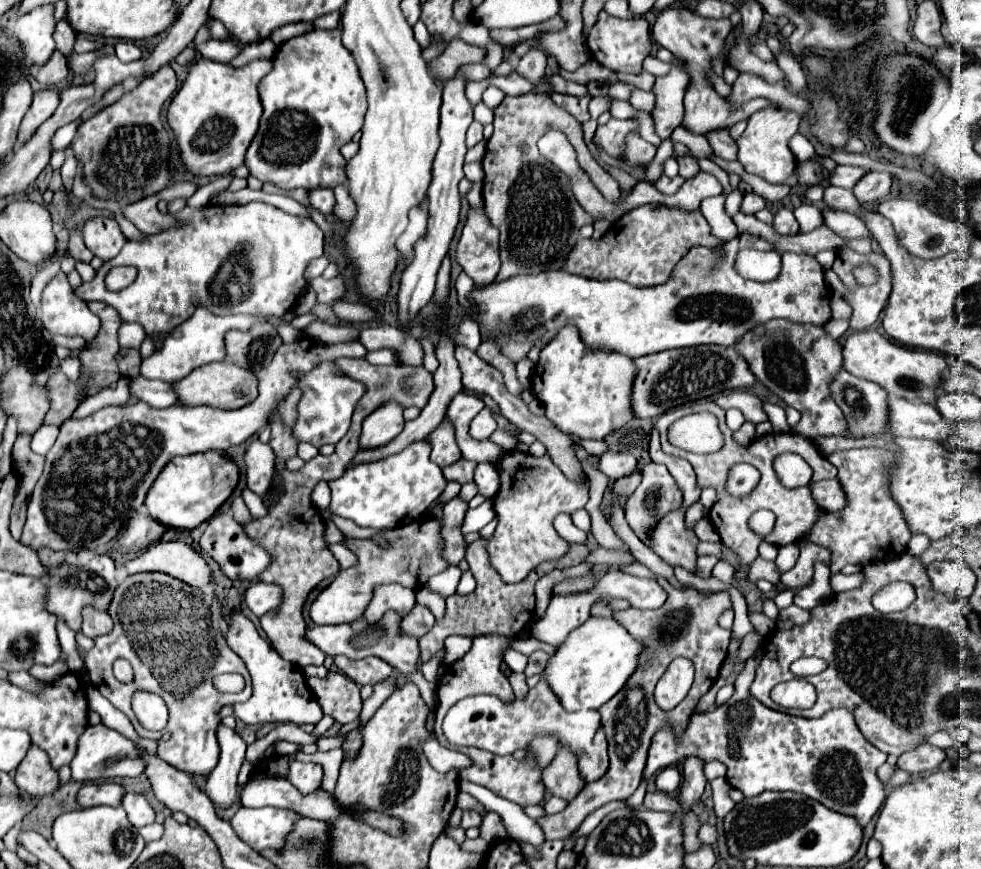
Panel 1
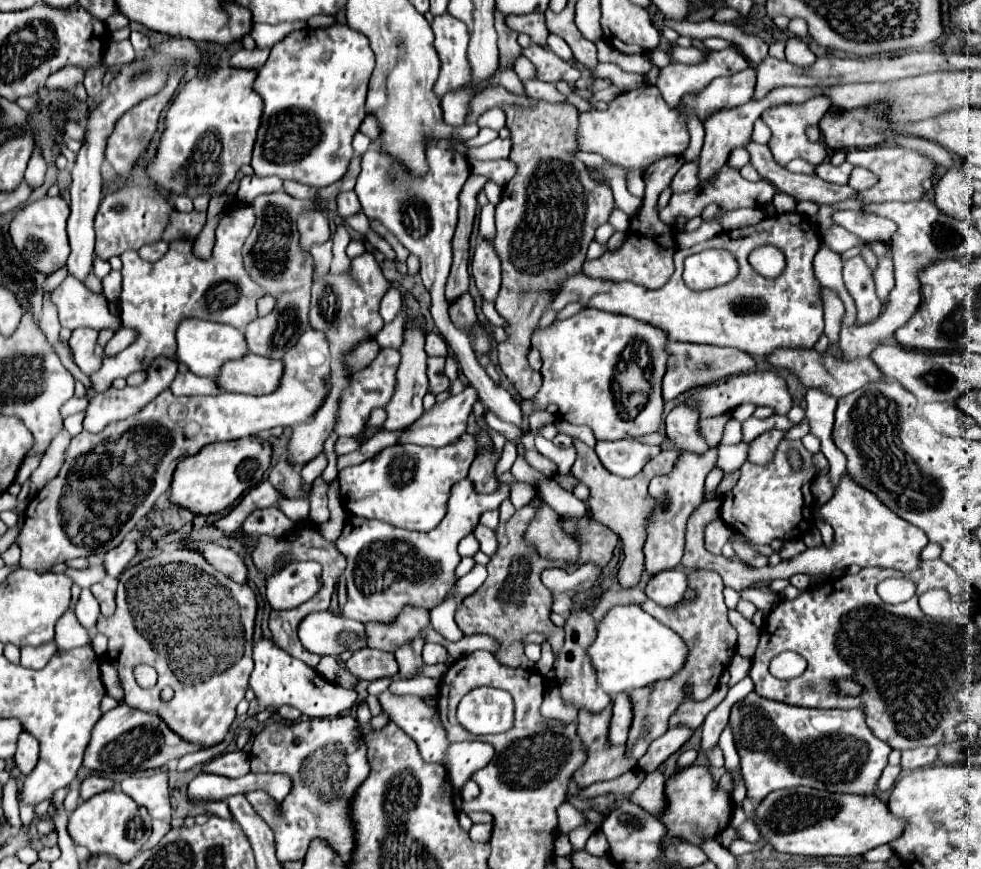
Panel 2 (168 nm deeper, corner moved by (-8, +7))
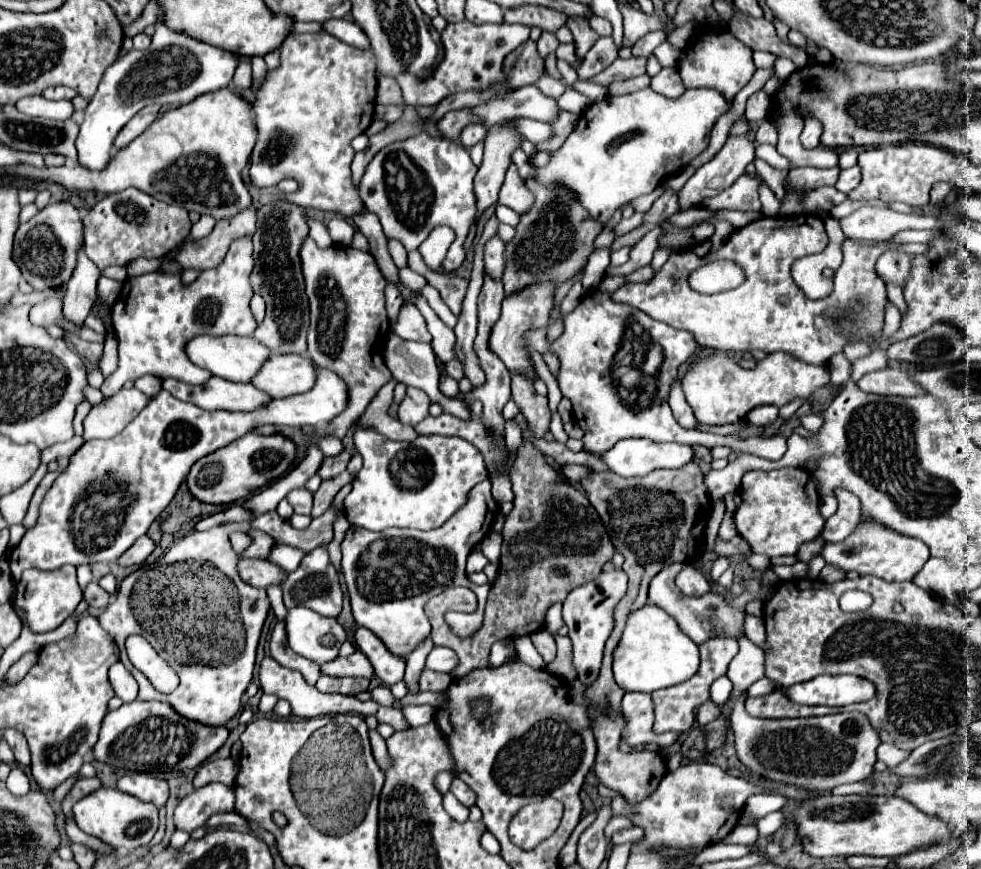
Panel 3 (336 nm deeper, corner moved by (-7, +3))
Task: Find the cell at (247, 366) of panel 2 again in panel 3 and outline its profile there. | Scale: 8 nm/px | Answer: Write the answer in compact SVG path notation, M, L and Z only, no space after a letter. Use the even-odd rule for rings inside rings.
M272 355L260 373L252 379L252 385L266 391L274 399L306 393L314 387L318 367L304 355Z

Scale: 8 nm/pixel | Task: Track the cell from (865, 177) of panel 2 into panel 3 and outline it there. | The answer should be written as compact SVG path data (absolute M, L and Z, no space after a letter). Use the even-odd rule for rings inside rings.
M854 165L850 169L840 171L840 177L836 181L836 189L844 191L844 193L850 193L858 183L860 183L860 167Z

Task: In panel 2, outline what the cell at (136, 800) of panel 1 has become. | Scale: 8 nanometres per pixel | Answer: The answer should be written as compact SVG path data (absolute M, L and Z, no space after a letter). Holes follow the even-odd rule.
M157 773L145 779L125 779L119 783L119 789L131 795L137 805L143 805L153 819L171 821L169 807L169 789L167 789L167 773Z

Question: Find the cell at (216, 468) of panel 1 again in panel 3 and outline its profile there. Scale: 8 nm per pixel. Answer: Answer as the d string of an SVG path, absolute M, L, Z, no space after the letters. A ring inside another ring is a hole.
M248 433L246 437L240 437L238 441L232 441L230 445L196 461L188 473L186 483L196 499L204 503L224 505L238 499L246 499L258 489L270 485L290 469L294 459L296 459L296 443L292 439L280 433L274 435Z

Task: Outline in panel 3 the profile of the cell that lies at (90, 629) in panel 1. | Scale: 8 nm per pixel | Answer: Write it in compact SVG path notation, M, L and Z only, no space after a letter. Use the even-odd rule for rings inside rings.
M90 581L90 585L86 585L86 589L84 589L84 599L90 603L90 607L104 609L110 601L110 595L96 581Z

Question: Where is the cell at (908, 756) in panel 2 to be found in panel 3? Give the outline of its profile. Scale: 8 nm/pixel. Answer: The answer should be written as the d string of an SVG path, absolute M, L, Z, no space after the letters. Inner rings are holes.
M880 743L878 747L878 761L886 763L888 767L896 767L900 761L904 761L908 757L908 751L898 749L892 743Z

